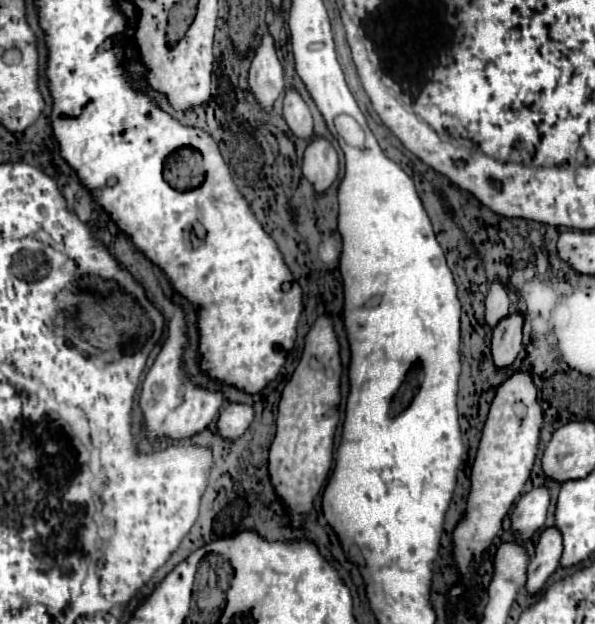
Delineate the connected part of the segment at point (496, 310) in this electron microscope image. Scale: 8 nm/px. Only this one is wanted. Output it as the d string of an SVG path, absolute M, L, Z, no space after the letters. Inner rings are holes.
M494 280L490 284L488 296L486 296L486 322L490 326L496 326L498 320L508 316L508 290L502 280Z

